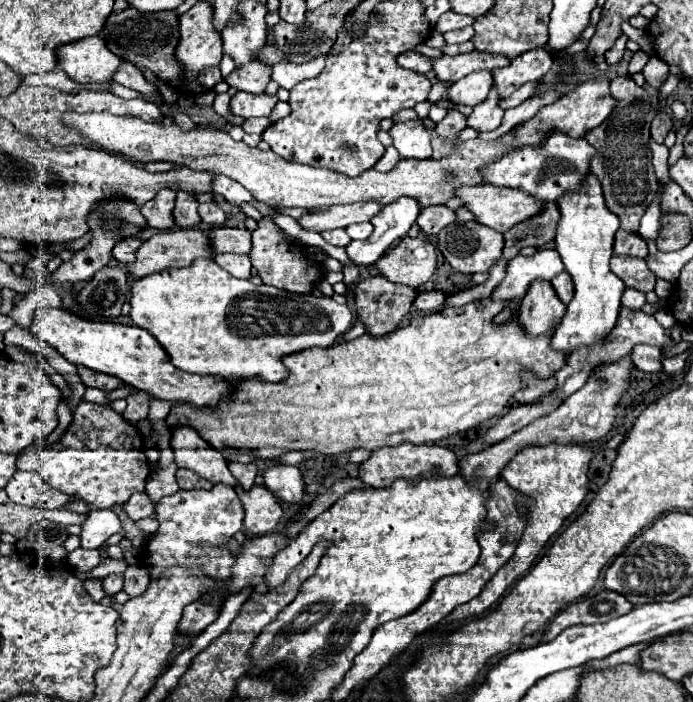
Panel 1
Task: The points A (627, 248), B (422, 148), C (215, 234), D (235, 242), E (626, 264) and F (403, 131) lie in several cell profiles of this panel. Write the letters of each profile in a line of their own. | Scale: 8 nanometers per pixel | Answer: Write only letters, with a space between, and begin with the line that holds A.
A
B F
C D
E

